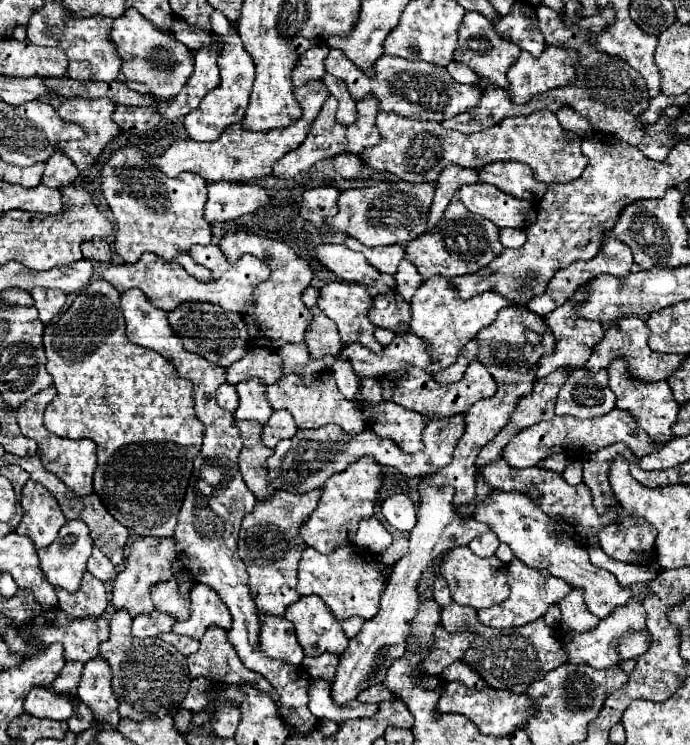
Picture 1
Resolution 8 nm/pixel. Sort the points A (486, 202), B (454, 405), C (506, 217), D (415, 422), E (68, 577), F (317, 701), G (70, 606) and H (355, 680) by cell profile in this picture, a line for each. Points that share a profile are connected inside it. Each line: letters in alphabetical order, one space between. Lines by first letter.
A C
B
D
E
F
G
H

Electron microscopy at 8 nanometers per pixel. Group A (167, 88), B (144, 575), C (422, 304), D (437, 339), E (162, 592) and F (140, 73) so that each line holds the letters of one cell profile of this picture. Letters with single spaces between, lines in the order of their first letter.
A F
B
C D
E

